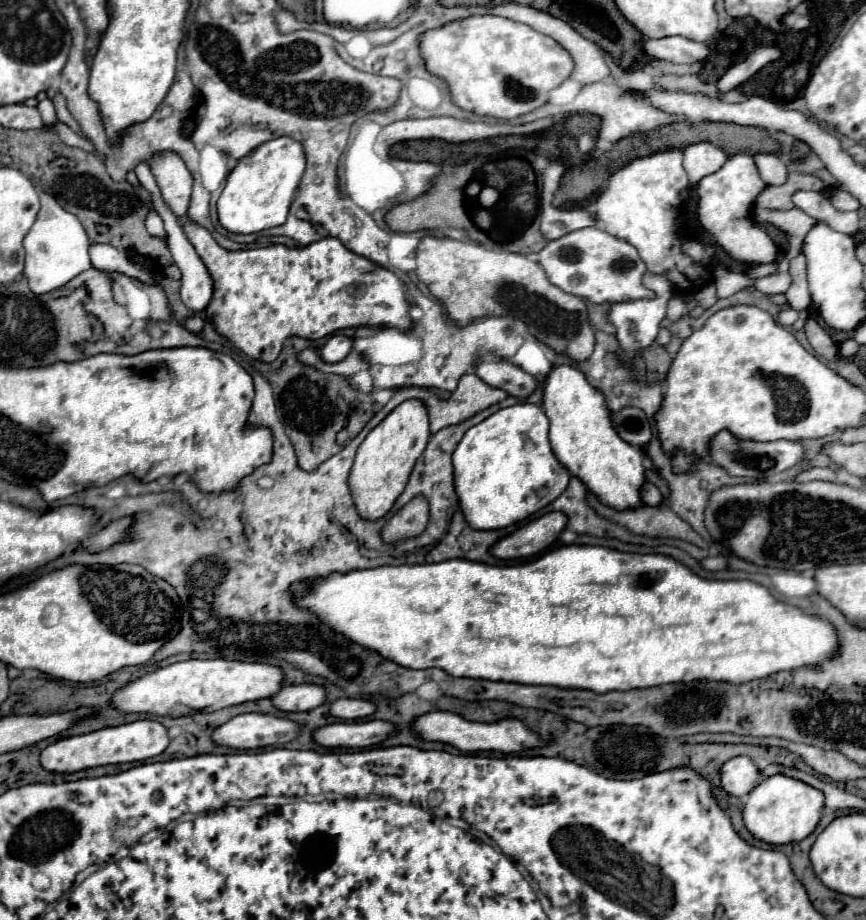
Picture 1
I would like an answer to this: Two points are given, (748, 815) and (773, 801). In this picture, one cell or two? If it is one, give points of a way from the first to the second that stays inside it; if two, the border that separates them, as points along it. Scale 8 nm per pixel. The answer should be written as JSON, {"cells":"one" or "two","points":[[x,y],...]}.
{"cells":"one","points":[[756,802]]}

